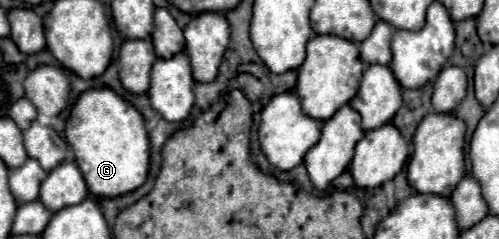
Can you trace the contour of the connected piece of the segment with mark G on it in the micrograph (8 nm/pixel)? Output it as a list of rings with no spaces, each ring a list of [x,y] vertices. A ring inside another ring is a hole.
[[[90,88],[80,94],[66,122],[66,142],[74,150],[90,194],[116,198],[140,188],[150,170],[150,142],[142,114],[112,88]]]

